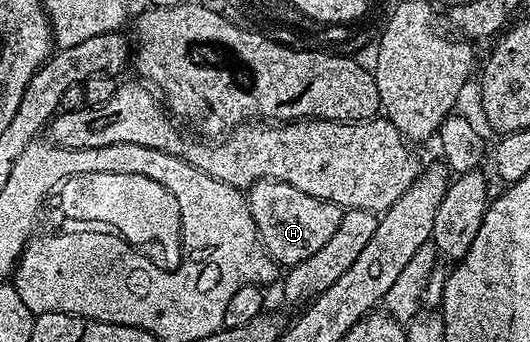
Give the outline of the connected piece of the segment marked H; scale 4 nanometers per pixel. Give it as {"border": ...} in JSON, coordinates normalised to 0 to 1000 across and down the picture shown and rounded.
{"border":[[[489,526],[466,553],[464,570],[491,705],[528,778],[557,778],[600,743],[630,696],[630,673],[638,673],[651,623],[630,591],[602,585],[534,532]]]}

